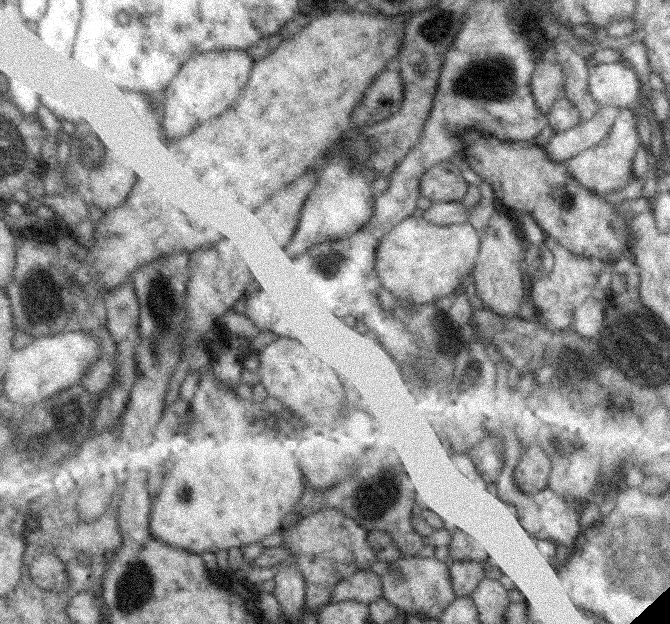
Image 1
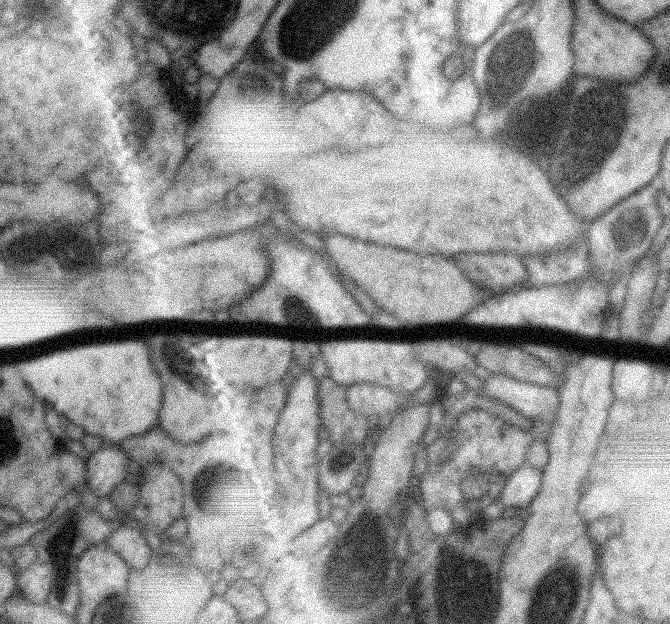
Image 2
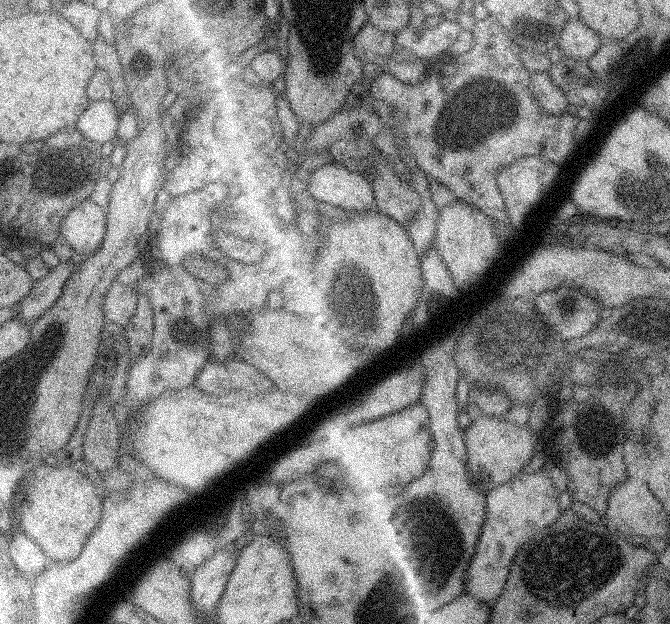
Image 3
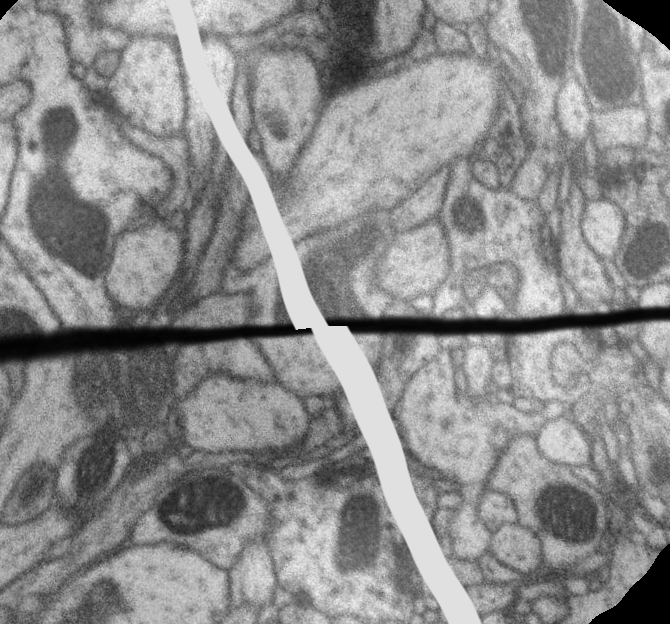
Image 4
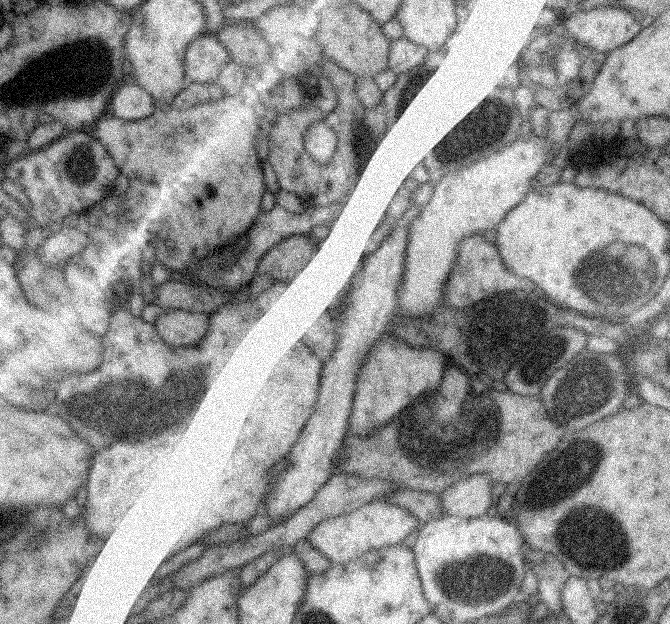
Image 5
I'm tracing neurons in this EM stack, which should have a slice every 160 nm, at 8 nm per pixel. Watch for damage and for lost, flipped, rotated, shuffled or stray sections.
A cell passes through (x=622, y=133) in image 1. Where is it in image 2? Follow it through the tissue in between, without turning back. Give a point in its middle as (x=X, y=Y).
(x=541, y=402)

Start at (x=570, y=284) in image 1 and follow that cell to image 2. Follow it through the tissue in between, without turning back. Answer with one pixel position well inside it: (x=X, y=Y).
(x=498, y=448)

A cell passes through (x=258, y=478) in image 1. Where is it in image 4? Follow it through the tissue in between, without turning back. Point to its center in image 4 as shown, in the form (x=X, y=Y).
(x=138, y=610)

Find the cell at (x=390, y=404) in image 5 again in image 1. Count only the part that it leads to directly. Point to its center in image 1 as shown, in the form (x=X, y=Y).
(x=298, y=374)

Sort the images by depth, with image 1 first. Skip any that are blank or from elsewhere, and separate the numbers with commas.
1, 2, 3, 4, 5

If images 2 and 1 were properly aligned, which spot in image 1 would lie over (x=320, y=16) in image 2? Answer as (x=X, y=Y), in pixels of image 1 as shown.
(x=109, y=46)

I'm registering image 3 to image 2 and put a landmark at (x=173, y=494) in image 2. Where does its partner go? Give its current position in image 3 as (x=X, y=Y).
(x=540, y=92)

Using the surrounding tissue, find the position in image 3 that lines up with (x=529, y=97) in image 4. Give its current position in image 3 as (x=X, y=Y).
(x=65, y=368)

